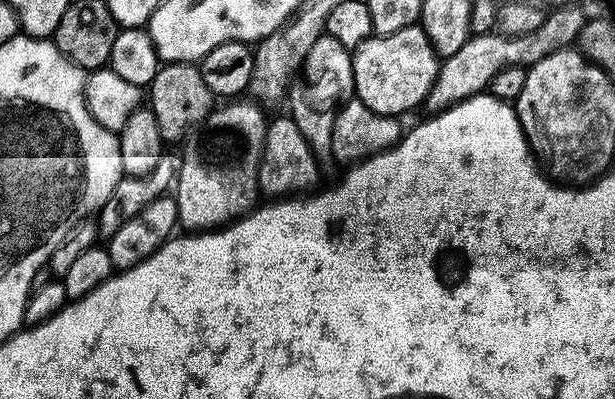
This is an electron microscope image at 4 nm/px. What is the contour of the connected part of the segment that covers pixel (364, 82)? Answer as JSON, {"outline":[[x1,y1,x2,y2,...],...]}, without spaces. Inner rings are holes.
{"outline":[[413,26,406,30,400,30,398,34,389,36,377,36,375,34,362,41,351,53,353,86,355,99,360,100,375,115,400,118,403,112,416,108,428,99,428,91,436,80,438,60,433,50,428,45,428,39,424,29]]}

